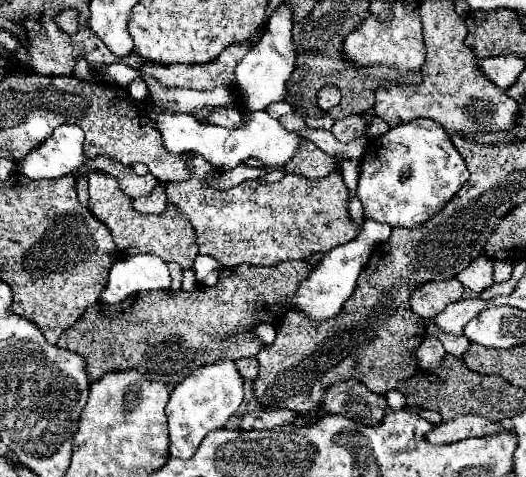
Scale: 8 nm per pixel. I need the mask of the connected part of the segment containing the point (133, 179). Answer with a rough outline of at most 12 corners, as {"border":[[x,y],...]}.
{"border":[[96,157],[78,171],[90,169],[118,179],[130,197],[148,195],[156,185],[151,173],[140,176],[110,157]]}

